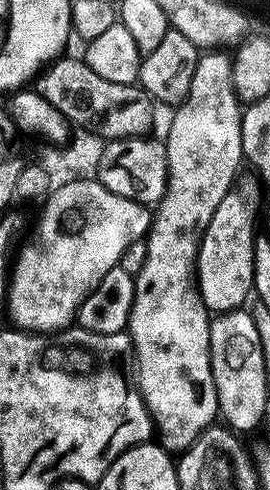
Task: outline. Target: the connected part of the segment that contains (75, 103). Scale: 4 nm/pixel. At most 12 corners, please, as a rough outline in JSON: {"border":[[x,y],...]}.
{"border":[[62,55],[35,89],[106,142],[144,137],[158,102]]}

